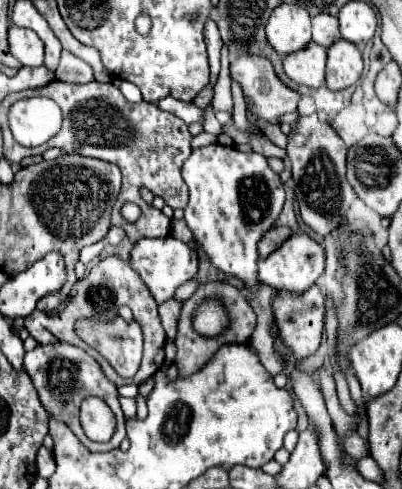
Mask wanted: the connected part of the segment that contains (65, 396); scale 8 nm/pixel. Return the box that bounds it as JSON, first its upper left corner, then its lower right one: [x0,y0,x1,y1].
[24,342,126,452]

